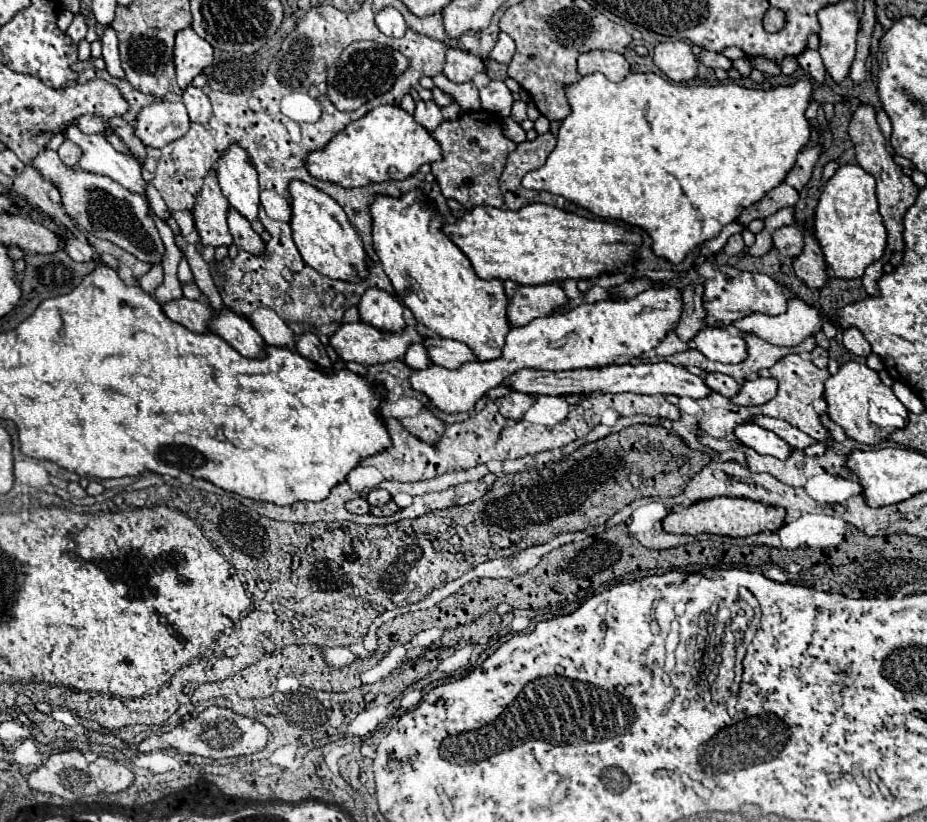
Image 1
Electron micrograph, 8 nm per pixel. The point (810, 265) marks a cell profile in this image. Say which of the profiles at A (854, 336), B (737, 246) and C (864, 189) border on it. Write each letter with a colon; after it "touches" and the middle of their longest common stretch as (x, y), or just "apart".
A: apart
B: apart
C: touches (822, 252)

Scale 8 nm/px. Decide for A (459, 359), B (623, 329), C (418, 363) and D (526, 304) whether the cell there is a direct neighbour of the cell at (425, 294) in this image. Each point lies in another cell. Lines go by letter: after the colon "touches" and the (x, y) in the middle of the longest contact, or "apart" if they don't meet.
A: touches (460, 342)
B: touches (501, 350)
C: apart
D: touches (506, 315)

